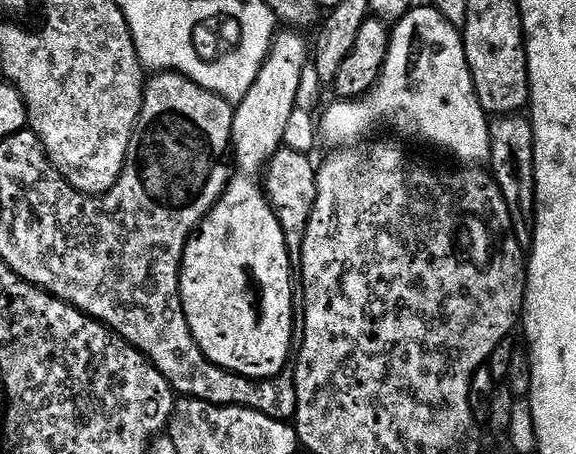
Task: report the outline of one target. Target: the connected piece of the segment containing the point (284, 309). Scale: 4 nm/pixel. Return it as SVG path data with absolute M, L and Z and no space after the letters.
M236 177L228 185L228 190L222 193L208 216L200 222L188 246L184 248L184 262L180 265L180 298L181 307L188 320L190 331L198 343L200 350L210 358L215 365L223 369L229 369L232 373L241 373L243 377L276 377L279 373L285 372L287 363L290 361L290 354L294 349L294 337L292 341L292 273L294 277L294 262L290 259L286 239L282 227L276 218L276 212L268 204L265 190L256 186L252 177Z

